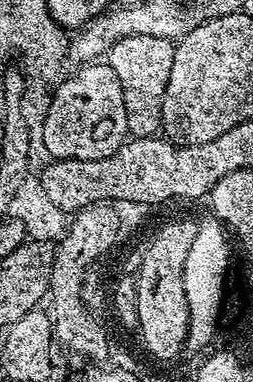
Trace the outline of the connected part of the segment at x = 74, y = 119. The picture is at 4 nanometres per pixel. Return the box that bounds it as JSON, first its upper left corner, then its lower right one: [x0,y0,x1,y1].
[39,61,130,160]

